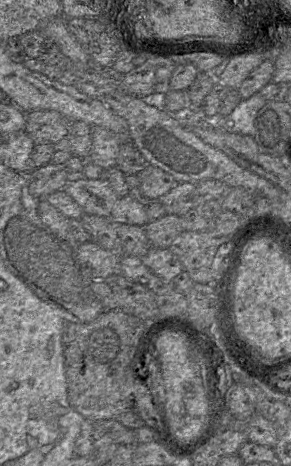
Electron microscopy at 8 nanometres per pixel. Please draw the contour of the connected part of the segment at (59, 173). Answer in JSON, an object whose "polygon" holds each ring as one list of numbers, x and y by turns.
{"polygon":[[48,163,25,176,28,178,29,192,37,199,45,199,67,184,65,168,58,164]]}

